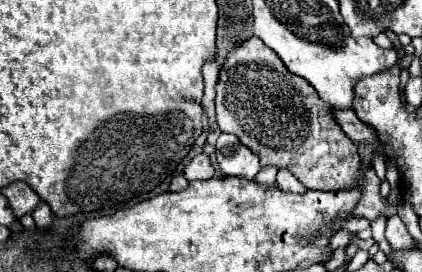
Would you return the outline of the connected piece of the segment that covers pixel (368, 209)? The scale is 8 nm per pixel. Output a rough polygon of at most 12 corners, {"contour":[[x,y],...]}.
{"contour":[[251,37],[217,81],[217,125],[307,189],[391,215],[329,105]]}

